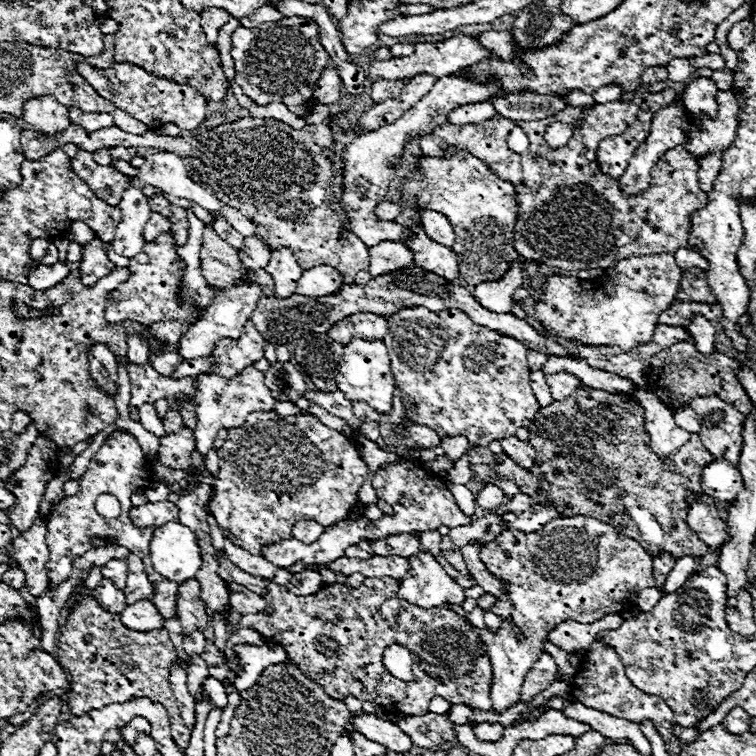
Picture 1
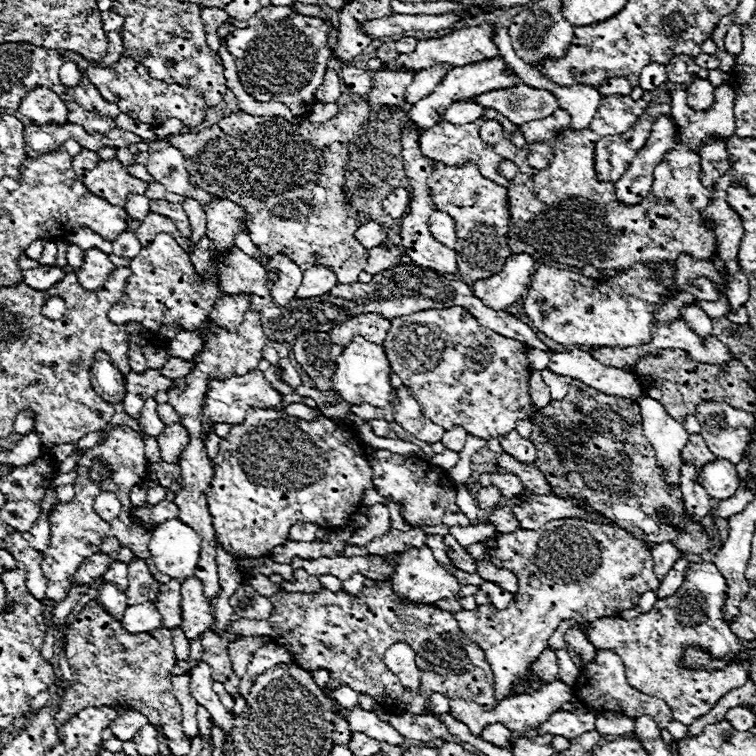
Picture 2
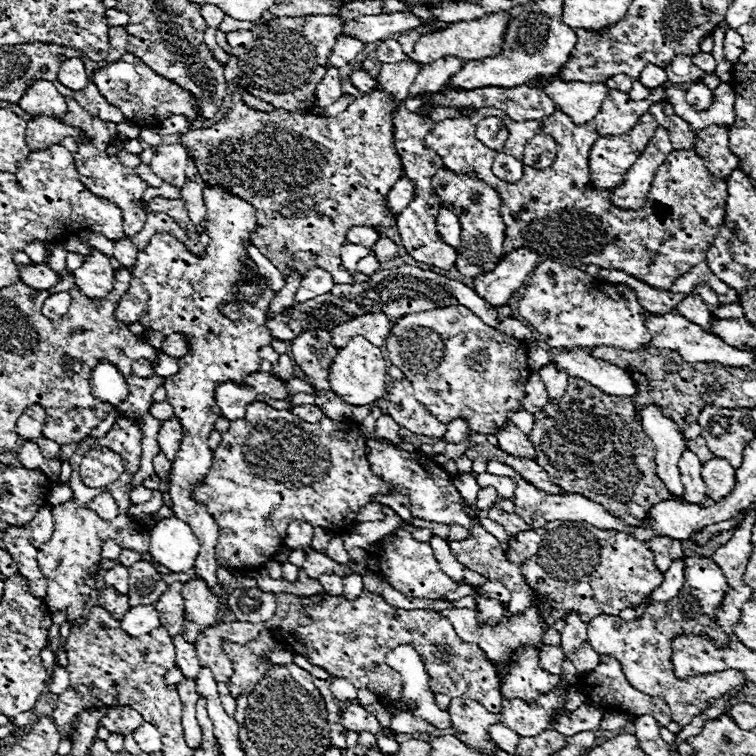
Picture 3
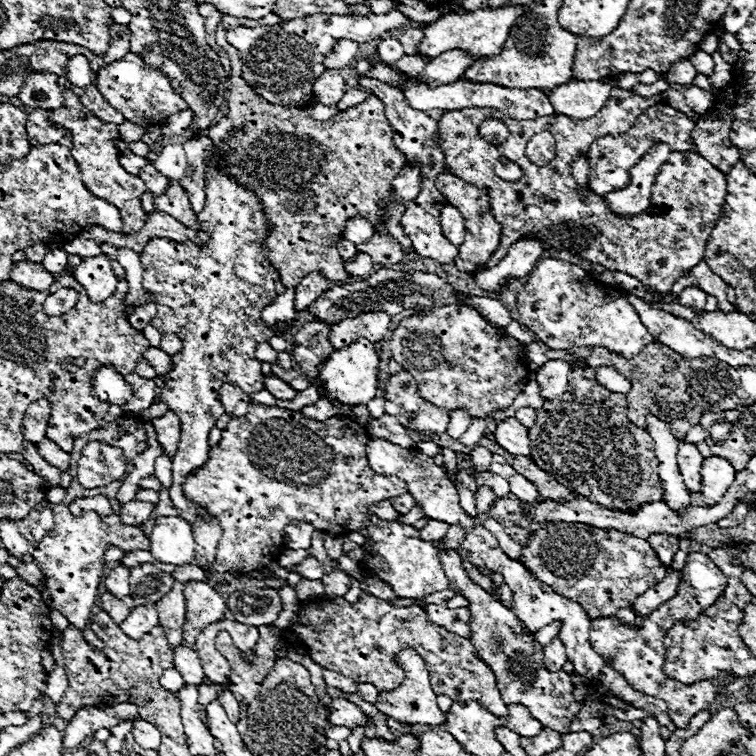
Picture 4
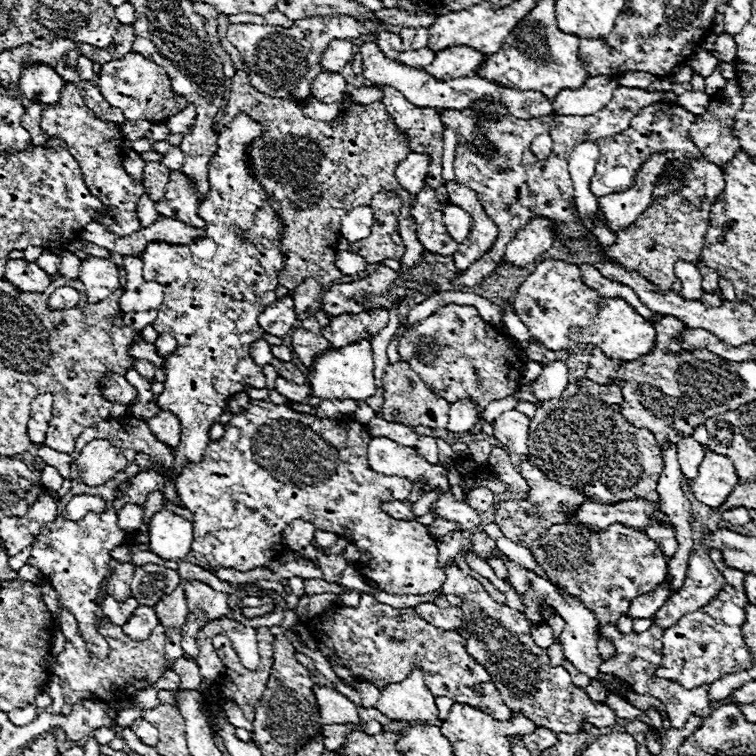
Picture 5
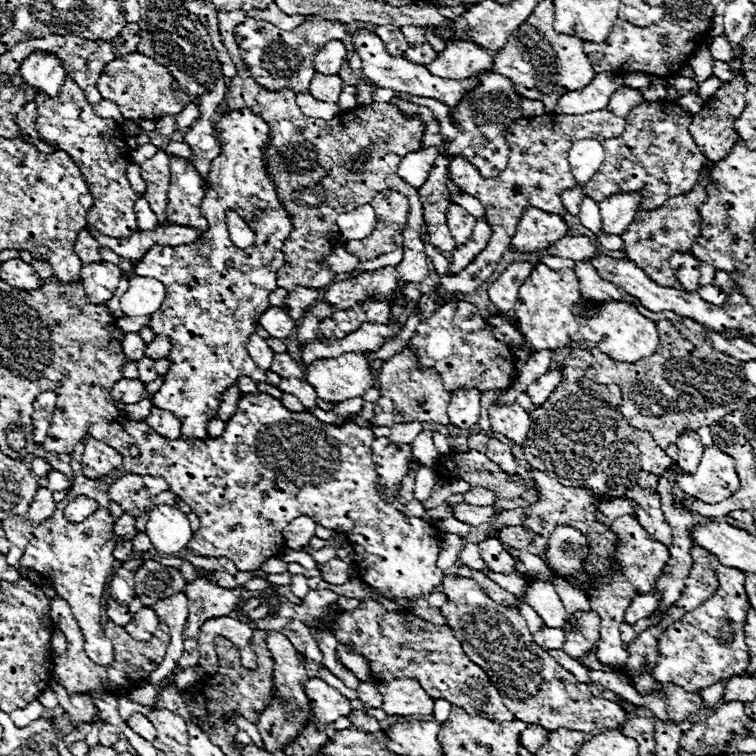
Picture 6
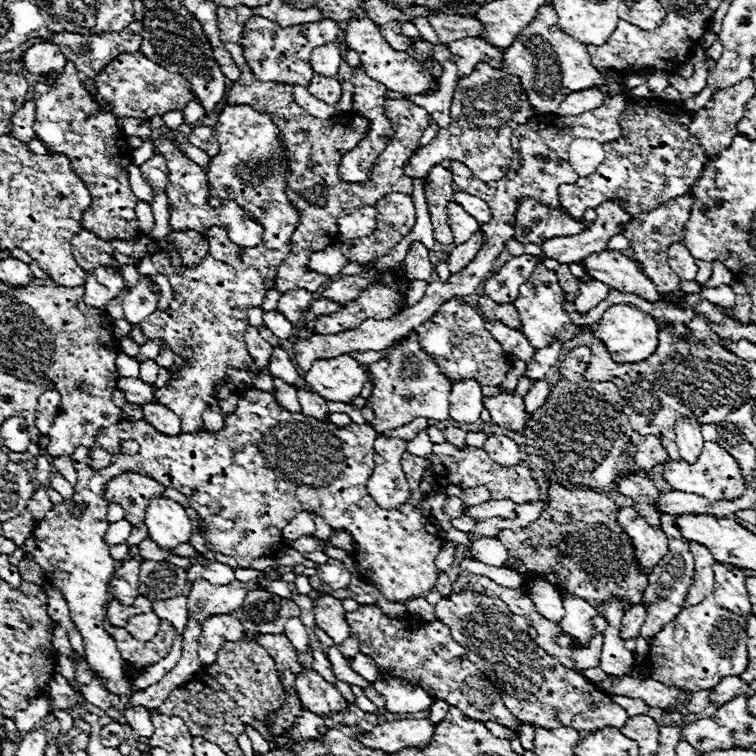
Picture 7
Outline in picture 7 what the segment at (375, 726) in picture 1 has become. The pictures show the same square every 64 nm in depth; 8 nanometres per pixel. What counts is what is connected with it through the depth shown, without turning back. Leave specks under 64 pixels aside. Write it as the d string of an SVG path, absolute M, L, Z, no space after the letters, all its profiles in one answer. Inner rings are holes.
M304 670L300 676L296 676L294 690L302 700L302 706L318 716L346 708L342 694L314 670Z

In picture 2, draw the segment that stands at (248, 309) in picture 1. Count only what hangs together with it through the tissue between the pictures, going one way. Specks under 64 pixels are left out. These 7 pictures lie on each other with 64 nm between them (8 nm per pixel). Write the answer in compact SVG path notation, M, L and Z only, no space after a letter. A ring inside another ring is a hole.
M222 296L216 300L216 306L210 314L210 320L228 330L236 330L244 320L244 312L250 308L248 296ZM178 332L172 340L164 346L168 356L192 360L202 350L202 334L200 332Z

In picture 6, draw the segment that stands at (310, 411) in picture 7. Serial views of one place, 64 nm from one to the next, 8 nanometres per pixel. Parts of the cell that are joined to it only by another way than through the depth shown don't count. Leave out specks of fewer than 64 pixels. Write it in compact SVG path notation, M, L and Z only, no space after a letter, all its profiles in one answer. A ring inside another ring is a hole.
M282 378L280 384L278 384L278 388L280 388L282 392L290 392L290 394L294 394L294 396L302 402L302 406L304 406L306 410L314 410L314 408L318 408L318 406L316 406L318 396L316 396L314 388L310 388L310 384L302 382L302 380L294 380L294 378L290 378L290 380L284 380L284 378Z

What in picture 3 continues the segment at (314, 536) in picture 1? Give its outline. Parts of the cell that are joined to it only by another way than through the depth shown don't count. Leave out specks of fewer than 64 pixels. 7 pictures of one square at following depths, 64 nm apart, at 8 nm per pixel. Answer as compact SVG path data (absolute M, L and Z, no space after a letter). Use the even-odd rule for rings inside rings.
M296 520L296 522L288 524L288 528L286 528L284 546L292 548L292 550L310 546L312 532L314 532L314 526L312 526L312 524L306 524L306 522L302 522L302 520Z

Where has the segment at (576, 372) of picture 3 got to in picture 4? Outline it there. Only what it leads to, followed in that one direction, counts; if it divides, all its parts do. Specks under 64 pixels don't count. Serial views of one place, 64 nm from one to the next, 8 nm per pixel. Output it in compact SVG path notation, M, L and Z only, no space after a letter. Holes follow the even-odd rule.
M598 368L596 380L598 380L598 384L602 384L604 388L608 388L610 392L626 394L626 392L630 390L630 382L628 382L624 376L620 376L618 372L614 372L614 368Z

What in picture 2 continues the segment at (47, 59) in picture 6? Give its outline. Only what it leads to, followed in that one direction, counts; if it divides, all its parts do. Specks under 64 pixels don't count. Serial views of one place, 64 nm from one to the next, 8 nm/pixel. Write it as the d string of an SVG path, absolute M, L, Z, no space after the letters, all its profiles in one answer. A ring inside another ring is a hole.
M46 86L30 90L20 102L20 114L30 118L34 124L66 124L68 108L62 98Z

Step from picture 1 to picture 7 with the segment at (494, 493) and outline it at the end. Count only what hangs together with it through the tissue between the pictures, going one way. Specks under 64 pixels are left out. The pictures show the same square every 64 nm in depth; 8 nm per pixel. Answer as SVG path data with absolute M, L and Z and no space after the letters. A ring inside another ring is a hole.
M474 486L474 488L463 489L459 498L466 506L476 506L490 500L490 492L482 486Z

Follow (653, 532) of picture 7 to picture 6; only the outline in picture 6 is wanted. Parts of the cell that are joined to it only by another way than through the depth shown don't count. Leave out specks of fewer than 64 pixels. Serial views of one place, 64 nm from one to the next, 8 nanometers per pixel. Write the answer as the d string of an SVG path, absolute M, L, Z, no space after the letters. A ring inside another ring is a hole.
M624 514L618 520L614 520L612 528L620 538L620 546L614 552L614 556L616 556L616 568L614 568L616 574L608 580L606 586L594 588L594 596L590 596L590 606L598 616L602 616L602 632L600 632L600 642L598 642L598 660L604 666L608 666L610 670L622 670L628 662L628 652L624 650L624 644L620 640L620 626L622 626L622 620L624 620L622 614L630 606L636 588L640 592L650 590L650 584L654 584L658 572L662 572L662 568L666 566L666 560L670 558L670 552L662 542L658 542L654 536L650 536L640 526L640 522L630 514Z

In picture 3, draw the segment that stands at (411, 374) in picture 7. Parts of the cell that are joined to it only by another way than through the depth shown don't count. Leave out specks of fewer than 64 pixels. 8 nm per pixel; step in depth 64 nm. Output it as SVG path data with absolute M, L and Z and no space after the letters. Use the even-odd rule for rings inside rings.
M408 378L392 382L386 402L390 408L388 414L402 424L406 430L414 434L424 434L430 438L442 438L446 432L446 424L442 424L436 416L432 416L424 404L420 404L412 394L412 384Z

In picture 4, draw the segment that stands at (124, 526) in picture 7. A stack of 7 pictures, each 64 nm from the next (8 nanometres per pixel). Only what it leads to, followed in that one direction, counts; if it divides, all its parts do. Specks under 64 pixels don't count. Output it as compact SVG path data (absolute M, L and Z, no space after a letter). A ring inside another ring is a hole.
M136 500L126 502L120 510L120 520L122 524L128 524L128 526L140 526L144 520L150 518L152 508L154 506L148 502L136 502Z

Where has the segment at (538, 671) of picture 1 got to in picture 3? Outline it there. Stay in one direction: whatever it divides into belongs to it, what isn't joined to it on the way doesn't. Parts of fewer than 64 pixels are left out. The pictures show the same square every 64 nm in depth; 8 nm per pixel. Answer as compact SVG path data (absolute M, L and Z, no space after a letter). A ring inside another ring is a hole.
M542 646L540 650L542 656L542 668L550 670L552 674L560 674L562 662L564 662L564 650L560 646Z

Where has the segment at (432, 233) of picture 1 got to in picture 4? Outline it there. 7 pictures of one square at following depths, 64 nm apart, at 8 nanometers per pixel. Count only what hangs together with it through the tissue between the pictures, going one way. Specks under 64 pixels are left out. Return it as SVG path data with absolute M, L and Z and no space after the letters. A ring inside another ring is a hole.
M454 206L442 208L442 220L440 220L440 224L442 224L442 232L446 232L448 240L454 246L460 246L464 236L466 236L466 220L460 214L460 210L454 208Z

